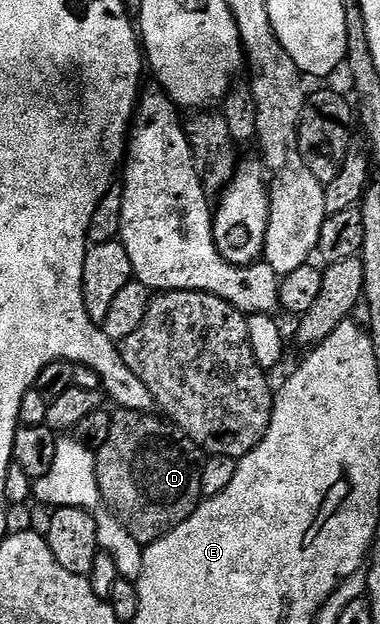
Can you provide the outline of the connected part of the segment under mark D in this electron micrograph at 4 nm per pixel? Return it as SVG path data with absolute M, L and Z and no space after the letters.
M117 410L112 415L112 424L110 425L110 437L106 441L106 445L102 445L95 452L96 456L96 476L98 477L98 489L104 498L104 504L112 510L118 517L118 521L128 530L130 537L134 537L134 541L138 541L142 545L157 543L164 535L169 535L178 525L182 525L182 521L189 519L195 513L196 508L202 502L200 490L202 489L202 473L200 466L204 464L206 458L205 452L201 451L200 446L194 442L181 427L169 421L167 418L161 417L156 413L146 411L122 411Z

